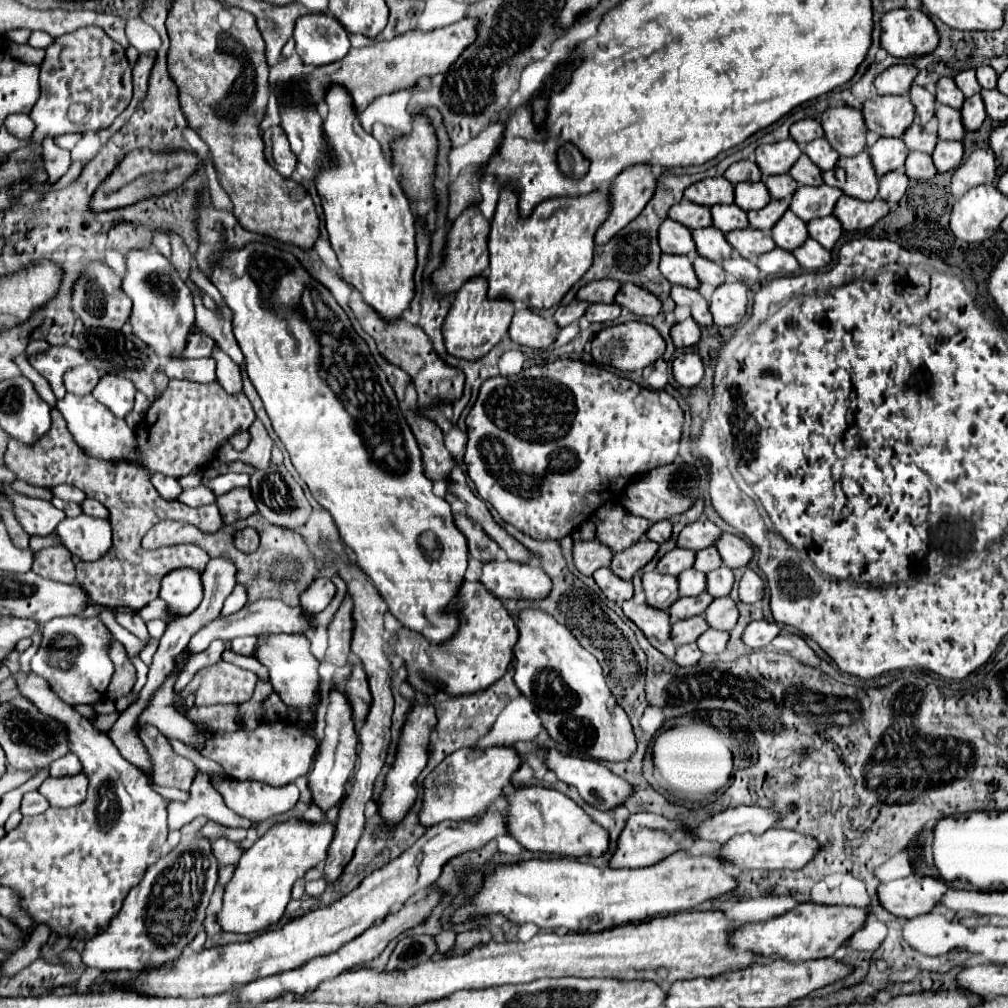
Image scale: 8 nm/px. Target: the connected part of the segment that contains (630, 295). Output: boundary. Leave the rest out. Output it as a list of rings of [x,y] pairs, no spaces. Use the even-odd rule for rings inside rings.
[[[622,285],[616,299],[620,307],[630,309],[638,317],[654,317],[662,309],[662,303],[646,289],[638,289],[638,285]]]

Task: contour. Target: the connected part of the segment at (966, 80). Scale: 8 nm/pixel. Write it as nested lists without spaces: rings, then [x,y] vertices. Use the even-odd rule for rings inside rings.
[[[966,69],[966,71],[958,73],[954,77],[954,81],[956,81],[958,89],[964,93],[964,97],[972,97],[972,95],[976,95],[976,93],[982,91],[982,87],[978,85],[978,81],[974,77],[974,69]]]

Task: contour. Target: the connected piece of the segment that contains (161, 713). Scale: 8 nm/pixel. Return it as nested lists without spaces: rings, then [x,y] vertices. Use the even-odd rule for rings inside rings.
[[[178,663],[172,669],[172,673],[166,677],[166,681],[156,689],[156,693],[148,701],[146,709],[138,717],[138,727],[154,725],[162,733],[172,735],[172,737],[192,745],[194,749],[202,749],[202,737],[198,737],[198,733],[194,733],[192,721],[188,721],[174,709],[174,699],[176,699],[174,683],[182,669],[184,669],[184,663]]]

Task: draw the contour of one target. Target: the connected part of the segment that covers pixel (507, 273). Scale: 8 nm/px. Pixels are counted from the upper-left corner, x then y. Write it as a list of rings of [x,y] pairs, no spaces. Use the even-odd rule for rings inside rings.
[[[510,187],[502,189],[488,237],[488,297],[522,301],[534,309],[550,309],[558,305],[568,289],[590,269],[594,233],[610,213],[608,195],[598,191],[582,197],[546,199],[528,219],[518,215],[516,199],[518,195]]]

